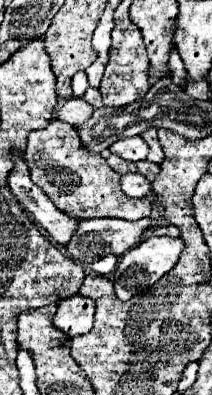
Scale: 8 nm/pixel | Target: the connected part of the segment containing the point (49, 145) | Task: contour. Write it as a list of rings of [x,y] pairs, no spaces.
[[[51,122],[43,130],[29,132],[23,158],[29,164],[31,180],[51,198],[51,202],[61,212],[73,218],[141,220],[151,214],[149,200],[125,196],[119,188],[121,174],[111,170],[101,154],[89,150],[81,142],[77,128],[67,122]]]

